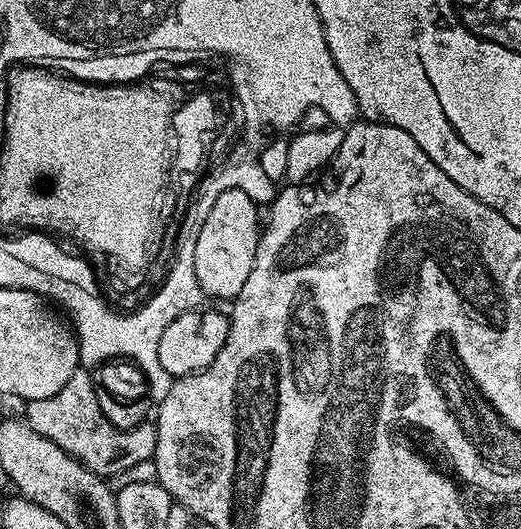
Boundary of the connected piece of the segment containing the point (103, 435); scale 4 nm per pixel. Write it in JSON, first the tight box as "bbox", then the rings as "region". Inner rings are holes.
{"bbox":[24,368,157,476],"region":[[[78,368],[71,380],[55,392],[55,396],[35,400],[24,408],[25,421],[39,432],[39,436],[47,436],[47,440],[59,444],[59,448],[79,459],[96,474],[124,476],[128,470],[135,468],[135,464],[143,464],[143,460],[152,458],[155,452],[157,428],[152,421],[146,420],[135,428],[124,430],[115,428],[115,424],[103,416],[103,408],[99,408],[99,399],[95,397],[93,376],[88,369]]]}

